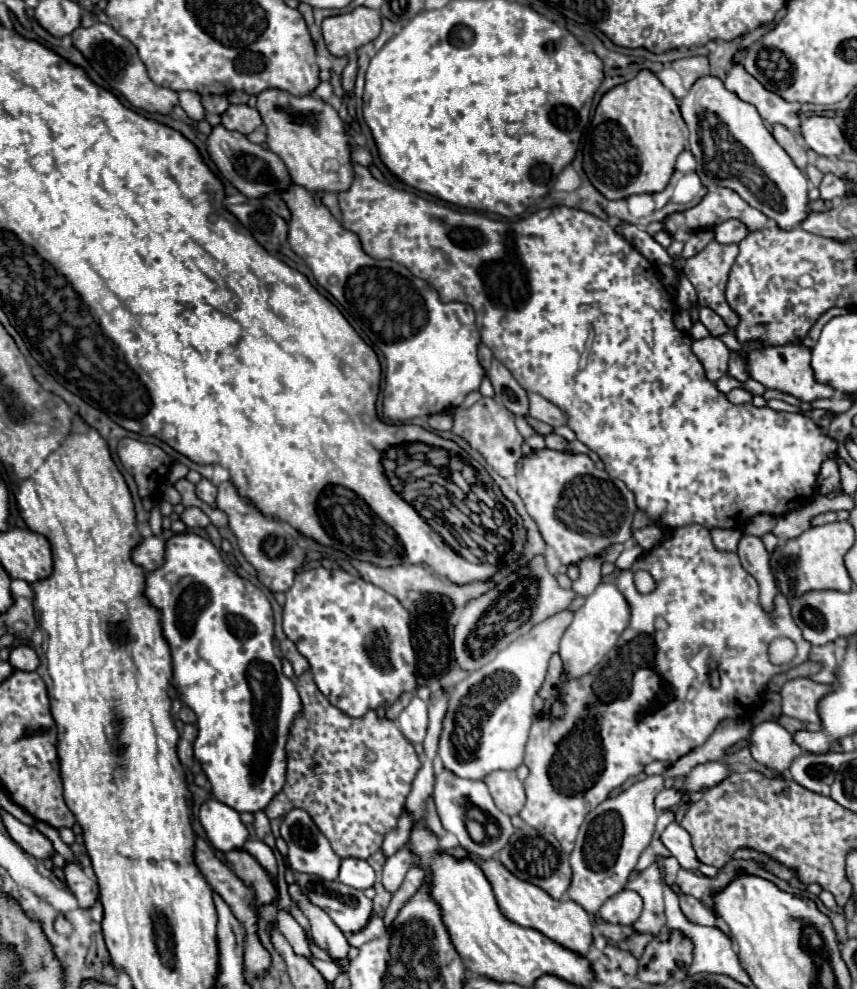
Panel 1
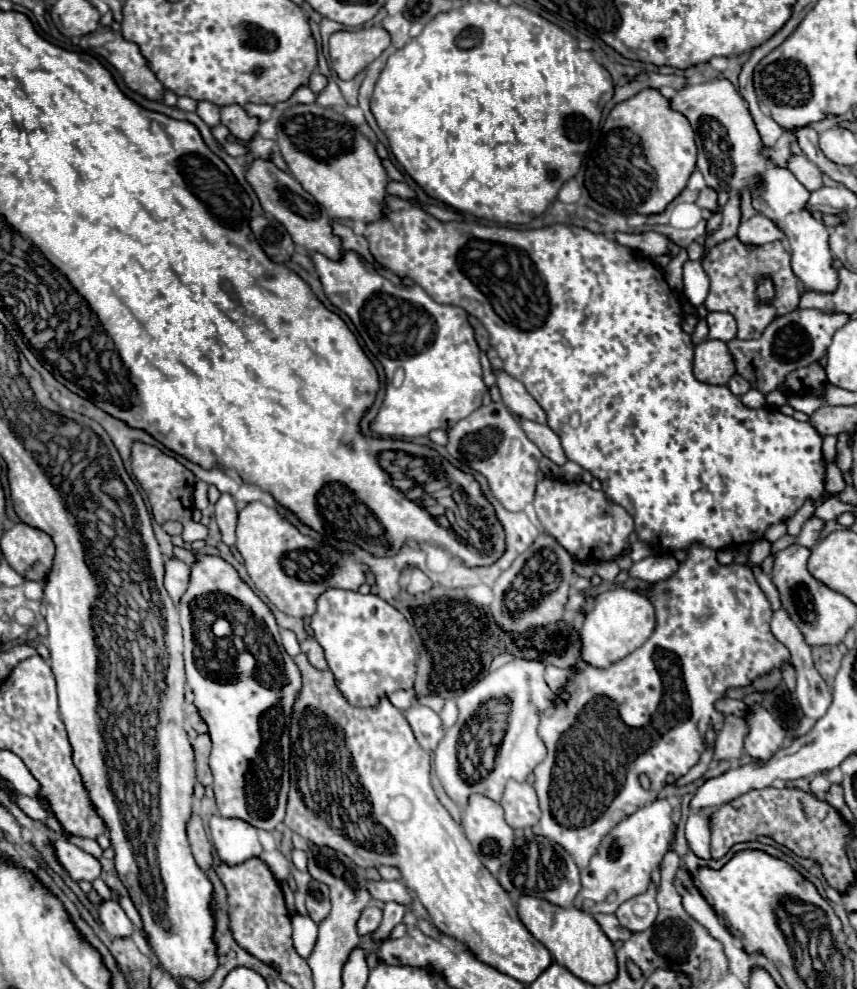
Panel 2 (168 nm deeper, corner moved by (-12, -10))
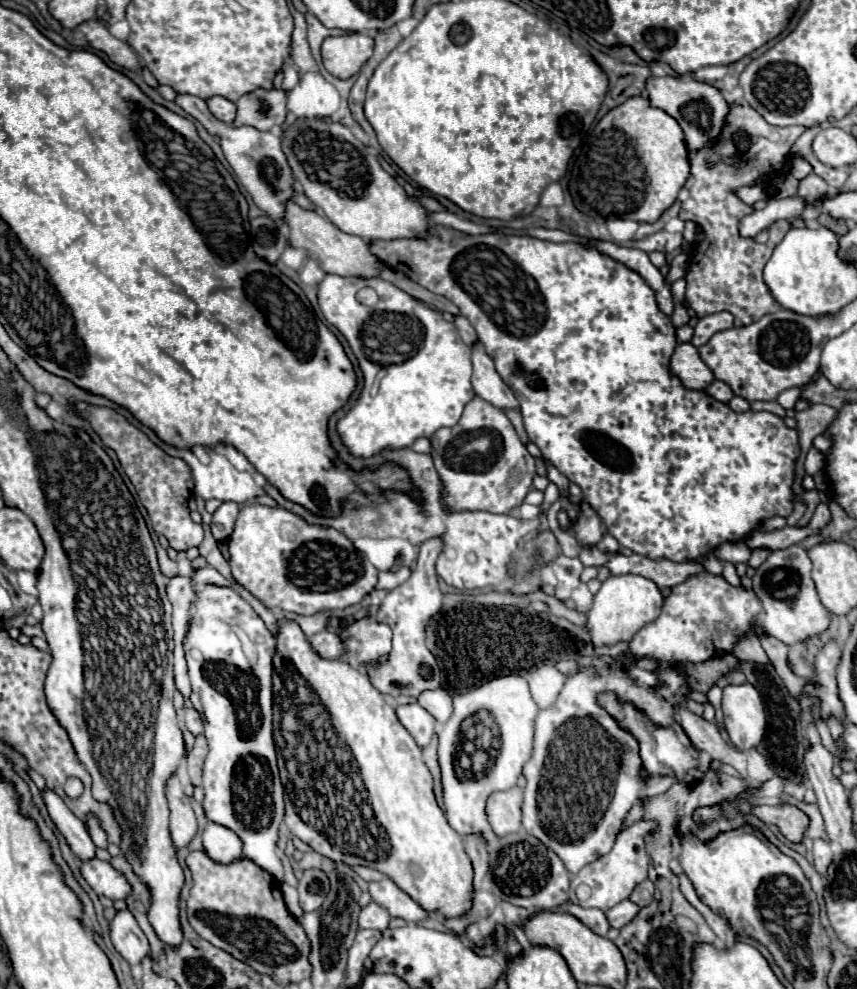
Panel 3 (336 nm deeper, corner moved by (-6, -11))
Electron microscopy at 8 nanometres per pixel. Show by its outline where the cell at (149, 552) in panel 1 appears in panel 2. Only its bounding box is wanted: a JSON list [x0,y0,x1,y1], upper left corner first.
[164,558,190,604]

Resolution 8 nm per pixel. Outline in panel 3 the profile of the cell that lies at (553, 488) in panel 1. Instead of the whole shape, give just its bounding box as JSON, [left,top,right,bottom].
[574,505,606,545]

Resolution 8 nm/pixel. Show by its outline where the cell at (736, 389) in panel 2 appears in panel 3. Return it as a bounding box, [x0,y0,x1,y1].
[706,381,732,403]

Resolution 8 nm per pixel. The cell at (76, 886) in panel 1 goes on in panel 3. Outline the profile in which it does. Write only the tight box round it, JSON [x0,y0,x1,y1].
[110,911,150,965]

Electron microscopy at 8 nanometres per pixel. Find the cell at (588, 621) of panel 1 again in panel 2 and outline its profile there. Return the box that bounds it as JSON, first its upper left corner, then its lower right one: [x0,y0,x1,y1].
[580,588,656,668]

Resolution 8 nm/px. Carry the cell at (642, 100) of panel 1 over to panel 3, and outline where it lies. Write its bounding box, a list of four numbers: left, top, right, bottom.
[568,97,688,223]

